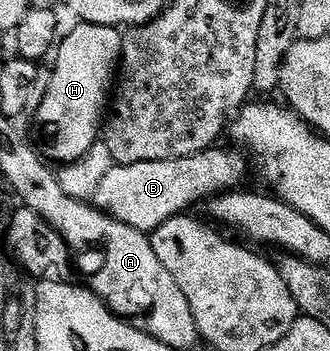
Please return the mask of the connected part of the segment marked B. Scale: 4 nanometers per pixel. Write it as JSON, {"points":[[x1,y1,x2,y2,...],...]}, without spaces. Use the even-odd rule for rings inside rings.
{"points":[[221,148,204,149,201,153,174,161,114,164,113,169,103,175,103,183,99,183,91,199,92,204,119,223,135,227,140,233,152,234,153,230,167,223,167,219,180,217,186,211,192,210,189,209,192,205,197,205,200,201,201,204,208,202,211,197,242,188,246,158,232,148]]}

